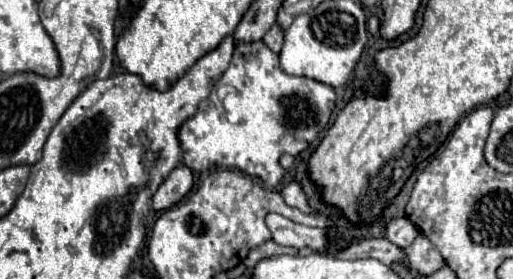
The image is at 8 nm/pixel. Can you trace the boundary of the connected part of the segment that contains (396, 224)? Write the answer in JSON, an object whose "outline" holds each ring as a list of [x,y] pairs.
{"outline":[[[393,218],[385,226],[385,236],[399,248],[407,248],[419,236],[419,230],[407,218]]]}

